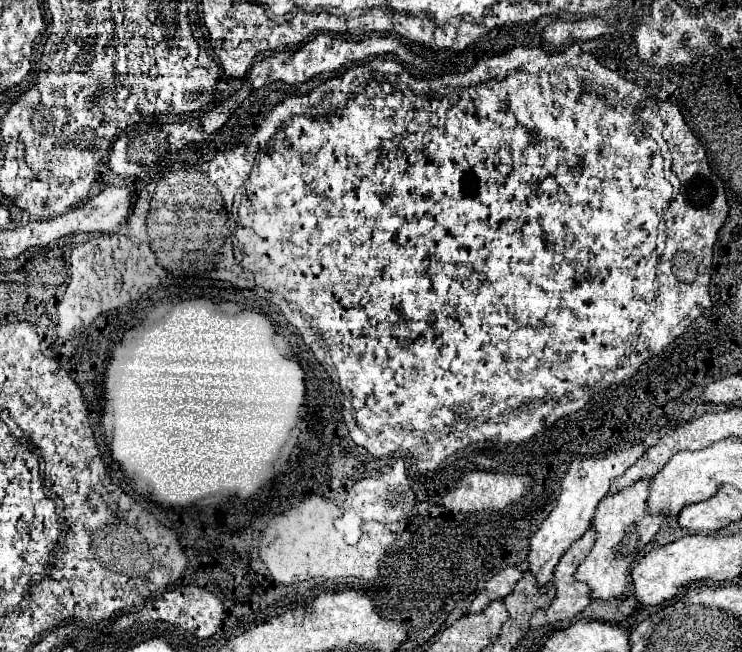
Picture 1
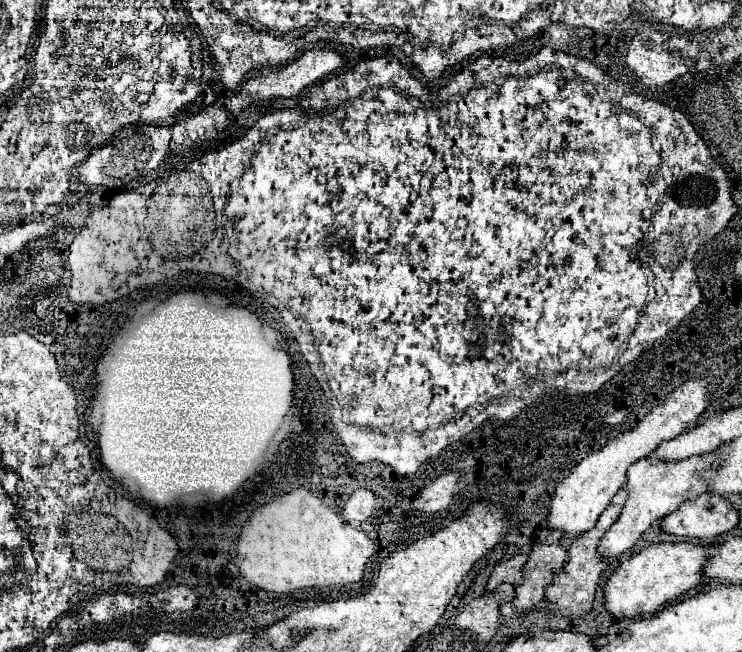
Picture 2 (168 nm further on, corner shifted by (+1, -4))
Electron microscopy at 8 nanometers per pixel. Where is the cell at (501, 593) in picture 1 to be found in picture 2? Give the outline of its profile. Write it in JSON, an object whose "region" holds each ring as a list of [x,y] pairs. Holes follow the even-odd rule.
{"region":[[[517,554],[517,556],[513,556],[513,558],[501,562],[499,566],[495,566],[493,572],[491,572],[491,578],[489,578],[489,582],[487,582],[487,592],[493,590],[493,588],[495,588],[497,584],[501,584],[501,582],[509,582],[509,584],[519,586],[519,584],[523,582],[521,568],[523,568],[523,564],[527,562],[527,558],[529,558],[527,554]]]}

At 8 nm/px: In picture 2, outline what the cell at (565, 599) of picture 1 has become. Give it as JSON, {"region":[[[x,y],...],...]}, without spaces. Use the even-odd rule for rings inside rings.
{"region":[[[627,490],[617,492],[613,500],[615,500],[615,506],[613,506],[613,508],[607,506],[607,508],[601,512],[601,516],[599,516],[595,528],[583,532],[581,536],[577,536],[577,538],[571,542],[571,546],[569,546],[569,560],[567,560],[565,566],[555,574],[553,582],[549,584],[549,588],[547,588],[547,592],[545,592],[545,598],[547,598],[549,602],[555,602],[557,608],[561,610],[561,614],[565,614],[565,616],[581,618],[581,616],[585,616],[585,612],[591,610],[591,604],[593,604],[593,598],[595,598],[597,582],[599,582],[601,574],[609,568],[609,560],[603,560],[603,558],[599,556],[599,552],[597,552],[599,540],[601,540],[601,536],[607,532],[607,530],[605,530],[605,512],[607,512],[607,518],[609,518],[611,524],[613,524],[613,522],[617,520],[617,516],[621,514],[621,508],[623,508],[623,504],[625,504],[625,500],[627,500]]]}

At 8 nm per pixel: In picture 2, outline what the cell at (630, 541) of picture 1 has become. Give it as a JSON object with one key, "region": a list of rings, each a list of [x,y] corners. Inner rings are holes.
{"region":[[[705,452],[701,456],[691,456],[687,460],[657,460],[657,458],[641,458],[629,468],[627,484],[625,488],[629,490],[627,502],[623,506],[623,512],[619,520],[605,532],[599,544],[599,554],[609,560],[617,560],[621,554],[631,550],[635,542],[641,538],[641,534],[655,522],[659,522],[665,514],[671,514],[677,510],[683,502],[695,500],[701,494],[709,492],[709,484],[705,484],[705,472],[711,470],[713,466],[721,464],[721,456],[717,452]]]}

